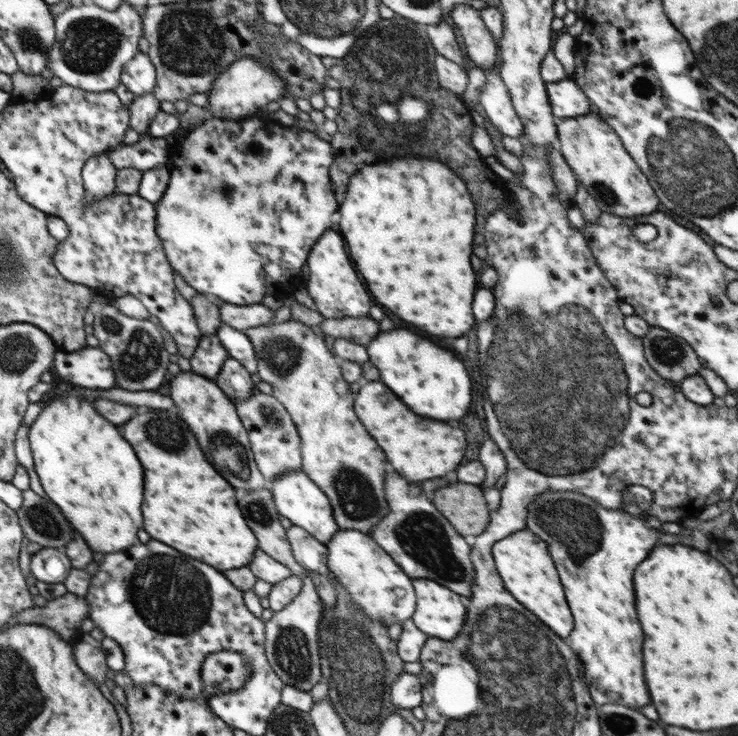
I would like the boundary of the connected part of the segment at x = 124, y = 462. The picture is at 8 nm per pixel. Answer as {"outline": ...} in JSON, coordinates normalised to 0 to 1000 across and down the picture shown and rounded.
{"outline":[[[79,535],[66,543],[58,558],[39,579],[39,602],[60,668],[70,682],[81,688],[98,715],[114,728],[126,750],[138,753],[176,745],[184,734],[187,717],[192,717],[192,668],[195,639],[187,628],[179,606],[165,595],[152,573],[144,573],[127,554],[127,549],[103,535]]]}

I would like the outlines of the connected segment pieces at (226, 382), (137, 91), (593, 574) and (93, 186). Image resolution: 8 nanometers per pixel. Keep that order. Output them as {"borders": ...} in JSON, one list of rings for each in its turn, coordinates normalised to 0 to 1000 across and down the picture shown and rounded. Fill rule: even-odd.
{"borders":[[[[312,484],[304,490],[290,518],[310,542],[316,542],[316,546],[317,541],[339,541],[339,537],[347,531],[340,507]]],[[[188,68],[187,73],[169,87],[164,111],[183,130],[206,126],[213,113],[213,101],[203,77]]],[[[764,667],[730,671],[726,679],[717,685],[713,715],[718,723],[724,723],[728,730],[734,731],[743,739],[745,753],[751,755],[759,788],[767,799],[772,829],[778,834],[780,856],[775,856],[775,861],[770,864],[770,872],[791,902],[790,916],[794,916],[791,921],[799,935],[802,951],[806,957],[840,957],[859,962],[859,965],[875,959],[881,954],[881,943],[873,927],[873,899],[870,899],[873,861],[862,840],[862,813],[859,813],[856,783],[859,783],[862,769],[889,742],[889,734],[897,726],[894,720],[900,717],[881,716],[870,700],[856,701],[843,692],[824,693],[798,674],[783,671],[783,668],[767,671]]],[[[146,207],[125,213],[114,224],[114,254],[127,266],[129,272],[157,264],[157,239],[160,230],[150,221]]]]}

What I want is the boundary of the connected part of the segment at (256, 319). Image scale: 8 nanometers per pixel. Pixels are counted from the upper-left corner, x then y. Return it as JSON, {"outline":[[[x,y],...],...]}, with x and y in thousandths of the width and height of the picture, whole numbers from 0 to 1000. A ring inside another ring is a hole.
{"outline":[[[312,412],[297,414],[299,436],[320,448],[331,451],[336,446],[366,439],[373,423],[355,412],[322,416]]]}

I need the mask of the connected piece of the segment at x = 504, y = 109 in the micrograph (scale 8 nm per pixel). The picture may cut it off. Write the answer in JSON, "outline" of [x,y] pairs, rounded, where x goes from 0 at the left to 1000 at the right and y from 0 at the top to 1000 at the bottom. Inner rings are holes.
{"outline":[[[678,68],[673,71],[671,92],[659,95],[660,113],[652,120],[650,145],[656,149],[660,163],[667,166],[680,185],[702,188],[710,185],[710,171],[694,145],[691,126],[678,106],[676,92],[680,80]]]}

